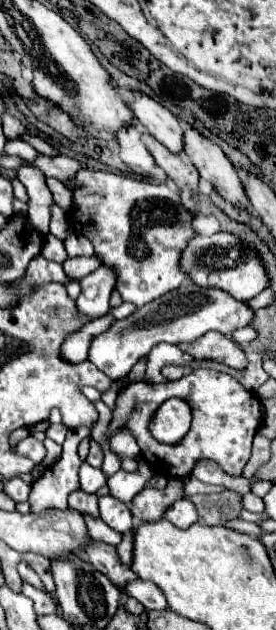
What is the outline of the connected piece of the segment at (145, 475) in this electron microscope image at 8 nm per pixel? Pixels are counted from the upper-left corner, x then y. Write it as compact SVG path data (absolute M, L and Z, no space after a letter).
M139 461L139 469L135 473L125 473L125 471L117 471L113 477L107 479L107 485L111 489L111 495L119 501L131 503L131 499L149 483L151 479L151 469Z

